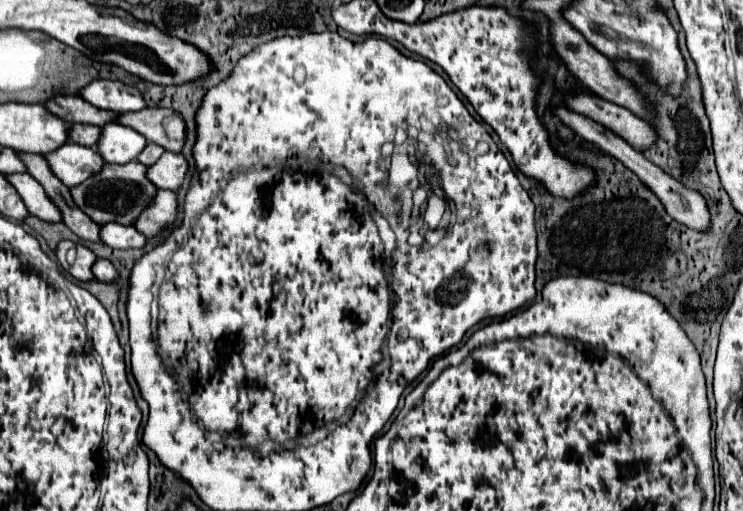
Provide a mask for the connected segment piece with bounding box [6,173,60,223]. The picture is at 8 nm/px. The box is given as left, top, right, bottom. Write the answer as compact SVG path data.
M10 173L10 175L6 175L6 179L20 193L30 215L34 215L42 221L52 221L52 223L60 221L60 213L56 213L56 205L52 205L52 201L48 201L44 189L40 189L40 183L32 181L32 177L28 177L28 173Z

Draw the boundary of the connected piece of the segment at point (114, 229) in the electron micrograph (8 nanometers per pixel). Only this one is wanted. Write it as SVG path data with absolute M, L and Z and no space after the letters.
M106 223L100 227L100 241L112 249L130 249L144 247L146 237L132 227L124 227L120 223Z

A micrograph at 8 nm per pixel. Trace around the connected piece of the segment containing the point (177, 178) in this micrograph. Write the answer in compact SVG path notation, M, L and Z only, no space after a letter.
M166 151L154 165L146 169L146 177L156 189L176 191L182 185L186 169L188 169L188 163L180 153Z

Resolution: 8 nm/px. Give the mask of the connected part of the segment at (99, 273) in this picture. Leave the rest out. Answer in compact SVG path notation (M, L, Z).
M96 259L96 263L92 265L92 273L94 273L94 277L98 281L106 281L106 283L110 283L110 281L114 281L118 277L114 265L110 261L106 261L106 259Z

